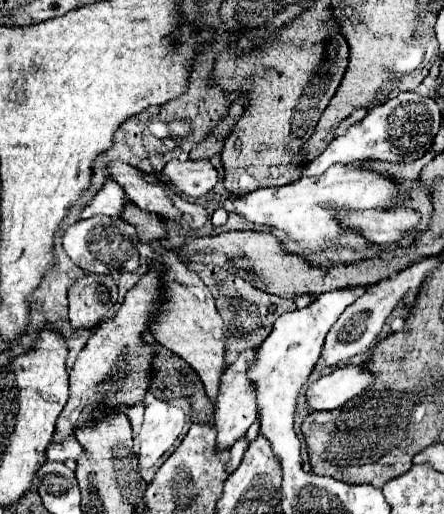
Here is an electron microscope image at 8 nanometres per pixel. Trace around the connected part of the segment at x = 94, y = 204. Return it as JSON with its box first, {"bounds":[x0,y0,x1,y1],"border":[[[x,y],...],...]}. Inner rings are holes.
{"bounds":[81,179,127,219],"border":[[[107,179],[105,185],[101,187],[101,191],[89,201],[89,205],[83,209],[81,219],[89,219],[93,215],[107,215],[107,217],[121,217],[123,215],[123,207],[127,205],[127,197],[123,193],[123,187],[113,181]]]}

